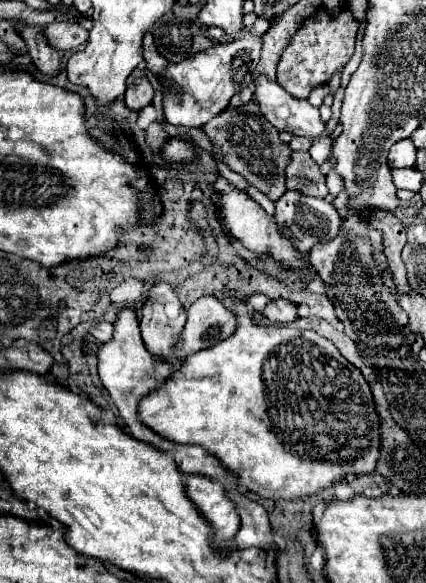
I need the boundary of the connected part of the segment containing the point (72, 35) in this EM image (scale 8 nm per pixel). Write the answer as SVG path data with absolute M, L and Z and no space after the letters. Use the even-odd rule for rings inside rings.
M58 21L44 27L44 35L48 43L60 51L70 51L82 47L88 41L88 31L80 27L76 21Z

